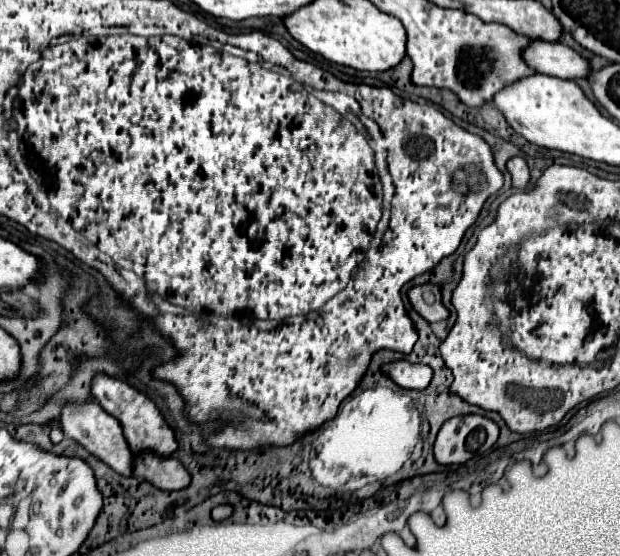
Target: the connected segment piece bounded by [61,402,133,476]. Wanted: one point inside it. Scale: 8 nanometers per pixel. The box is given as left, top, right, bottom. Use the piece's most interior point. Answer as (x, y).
(100, 433)

